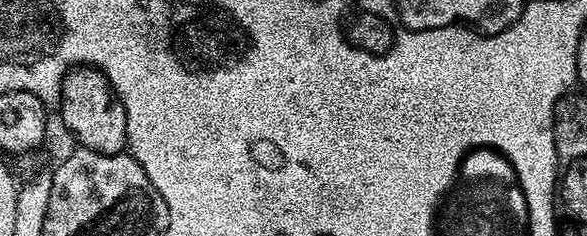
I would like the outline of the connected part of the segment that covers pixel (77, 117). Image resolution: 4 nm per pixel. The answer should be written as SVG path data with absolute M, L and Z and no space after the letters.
M78 65L66 72L65 79L62 80L62 97L60 108L62 107L62 123L74 134L74 139L79 148L105 155L121 155L127 150L126 142L126 110L114 90L110 87L110 82L106 79L106 74L90 65Z

